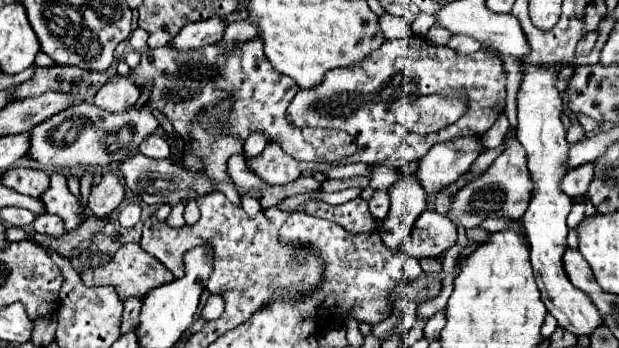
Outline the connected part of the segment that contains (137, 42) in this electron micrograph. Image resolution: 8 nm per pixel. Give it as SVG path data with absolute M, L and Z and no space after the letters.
M136 29L134 33L132 33L132 37L130 37L130 45L136 49L136 51L142 51L144 47L146 47L146 41L148 41L148 33L144 31L144 29Z

